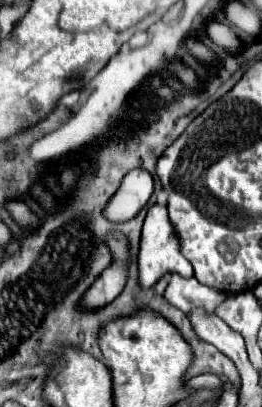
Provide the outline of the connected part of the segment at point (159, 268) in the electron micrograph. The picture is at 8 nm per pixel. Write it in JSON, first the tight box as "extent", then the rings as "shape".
{"extent":[139,202,193,288],"shape":[[[157,202],[157,204],[153,204],[147,210],[147,218],[145,218],[145,224],[143,224],[141,250],[139,250],[139,282],[141,282],[143,288],[151,288],[167,272],[177,272],[183,278],[191,278],[193,276],[193,268],[191,268],[189,260],[181,254],[179,238],[177,238],[177,234],[173,230],[173,224],[169,220],[167,206]]]}

